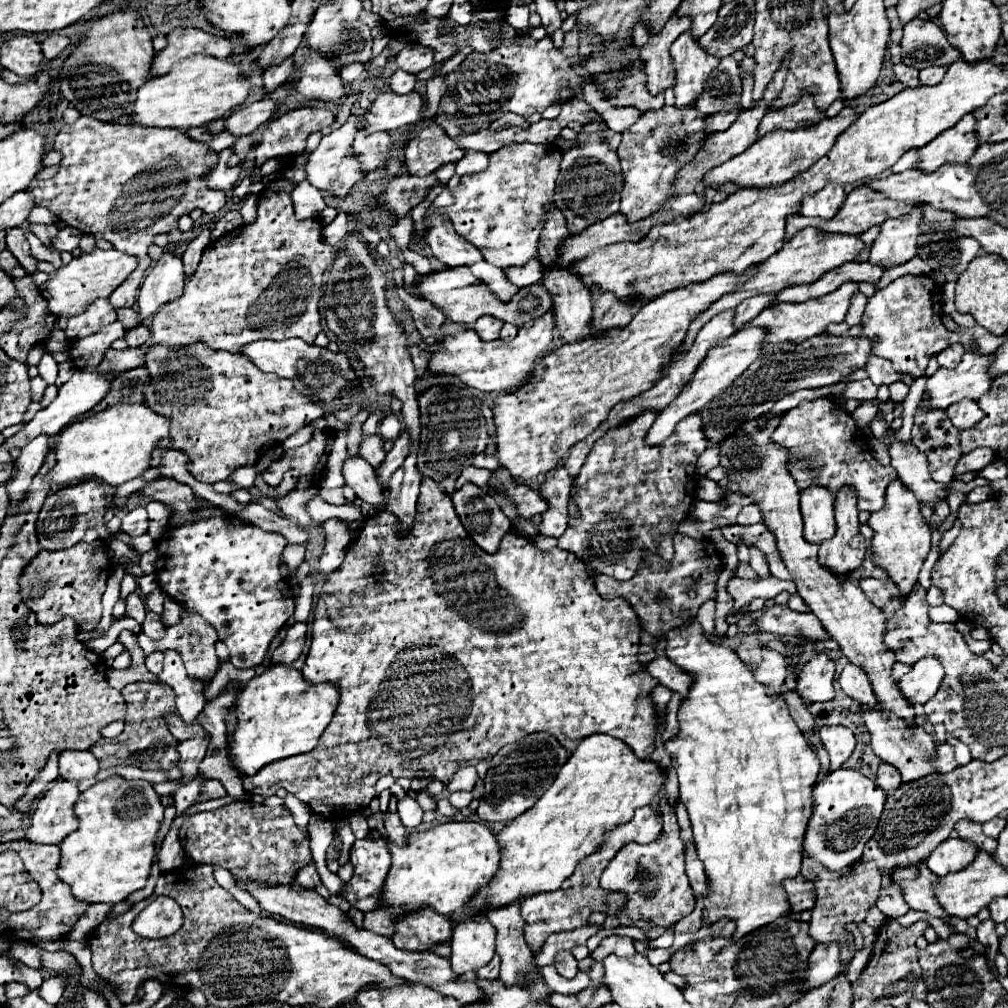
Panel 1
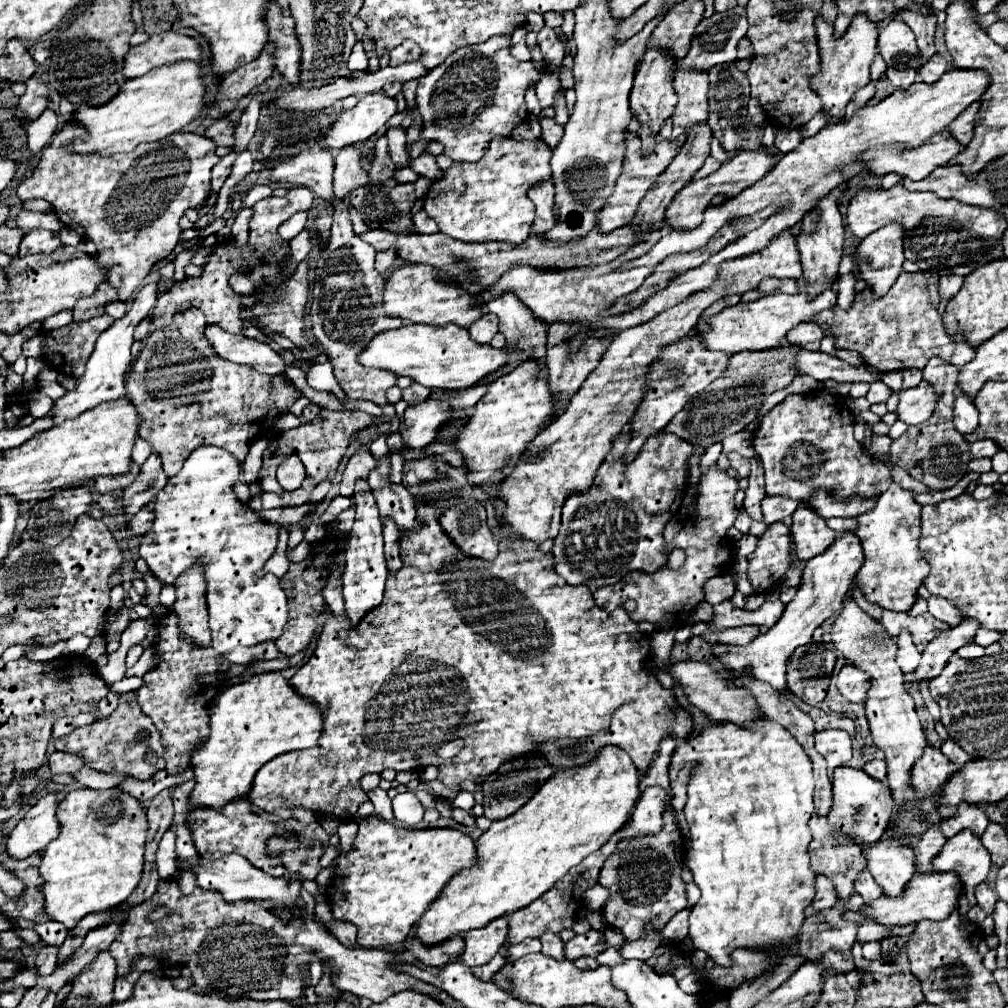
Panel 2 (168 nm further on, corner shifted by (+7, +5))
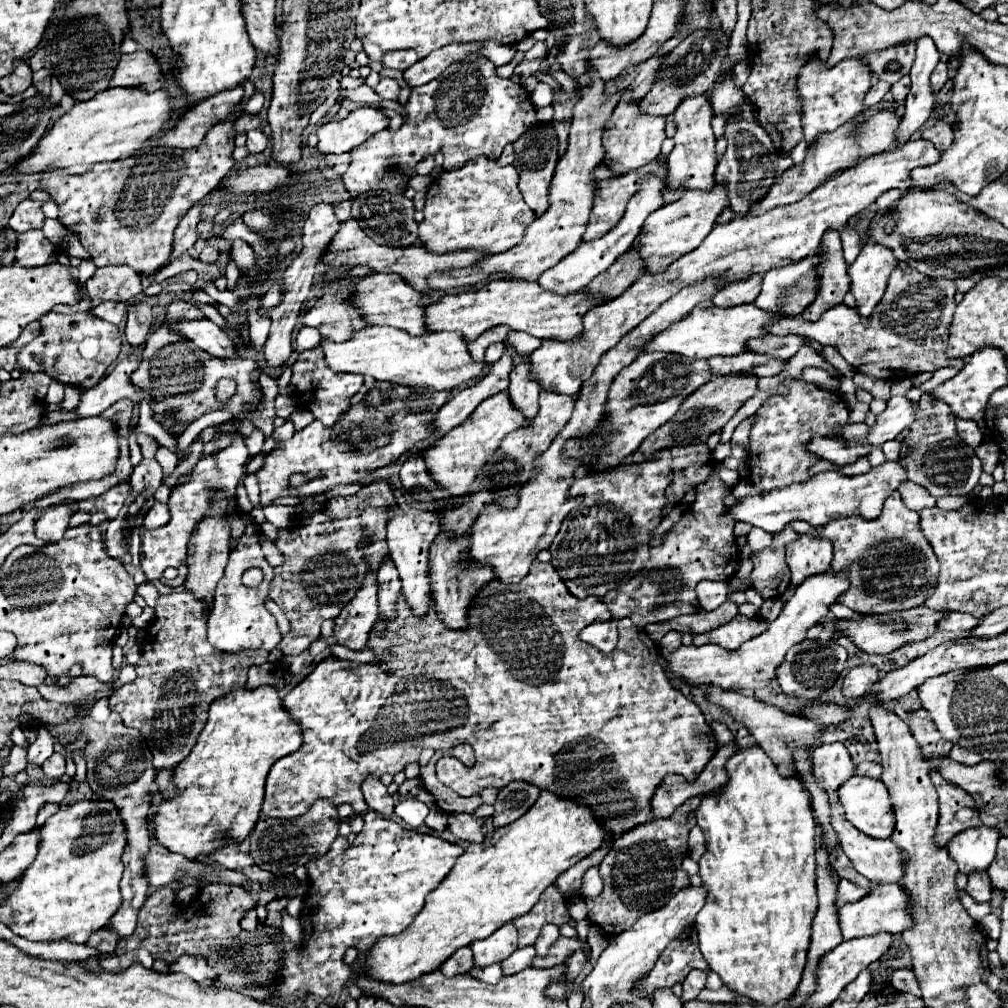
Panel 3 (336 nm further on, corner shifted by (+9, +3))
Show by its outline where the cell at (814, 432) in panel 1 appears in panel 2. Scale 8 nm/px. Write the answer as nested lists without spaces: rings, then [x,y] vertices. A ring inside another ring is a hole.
[[[809,392],[809,394],[789,394],[781,404],[771,408],[753,436],[753,448],[757,450],[763,468],[765,468],[765,490],[769,496],[785,496],[793,500],[809,500],[817,490],[825,490],[833,494],[837,500],[847,500],[857,494],[863,498],[873,498],[881,494],[887,486],[891,486],[889,468],[869,456],[861,442],[853,438],[855,416],[851,410],[837,402],[831,394]]]

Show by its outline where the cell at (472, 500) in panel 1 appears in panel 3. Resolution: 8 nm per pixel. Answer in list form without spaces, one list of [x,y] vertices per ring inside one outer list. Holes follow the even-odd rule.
[[[439,532],[437,538],[431,544],[431,588],[433,588],[433,600],[435,600],[435,612],[441,622],[449,630],[463,630],[469,626],[467,622],[467,610],[473,604],[477,592],[493,580],[493,570],[489,566],[477,566],[475,562],[467,560],[467,548],[469,548],[469,534],[449,540],[445,532]]]

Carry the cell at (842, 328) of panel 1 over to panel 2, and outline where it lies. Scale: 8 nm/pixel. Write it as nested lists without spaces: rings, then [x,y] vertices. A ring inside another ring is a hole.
[[[803,322],[795,328],[791,328],[791,332],[787,332],[787,342],[789,344],[803,344],[805,350],[819,350],[819,342],[825,336],[823,326],[815,324],[815,322]]]

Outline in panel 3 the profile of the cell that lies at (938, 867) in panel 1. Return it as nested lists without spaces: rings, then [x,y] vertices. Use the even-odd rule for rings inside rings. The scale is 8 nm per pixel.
[[[981,824],[953,836],[947,844],[947,850],[963,874],[971,874],[975,870],[985,872],[995,858],[999,838],[1001,834],[997,828]]]

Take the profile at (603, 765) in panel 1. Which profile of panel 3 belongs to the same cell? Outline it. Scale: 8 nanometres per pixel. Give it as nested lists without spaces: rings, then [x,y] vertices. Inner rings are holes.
[[[541,792],[537,802],[529,808],[529,814],[523,814],[511,826],[497,828],[495,834],[483,840],[479,846],[469,844],[465,852],[457,858],[453,870],[445,876],[445,882],[429,894],[421,914],[403,930],[403,934],[379,938],[379,942],[367,952],[365,966],[367,974],[379,982],[403,984],[415,980],[423,974],[439,970],[439,966],[459,948],[469,946],[475,940],[491,936],[497,928],[527,914],[537,902],[547,886],[551,886],[559,874],[571,868],[581,858],[595,852],[605,838],[605,830],[595,820],[587,806],[581,806],[577,800],[565,800],[549,792]]]

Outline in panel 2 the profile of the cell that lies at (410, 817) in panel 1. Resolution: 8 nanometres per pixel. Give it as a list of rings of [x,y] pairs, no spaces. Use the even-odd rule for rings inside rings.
[[[403,792],[403,794],[397,794],[393,798],[393,812],[395,812],[395,818],[403,826],[415,828],[421,822],[425,810],[413,792]]]

